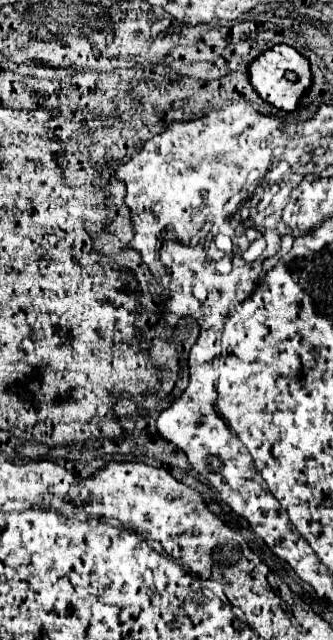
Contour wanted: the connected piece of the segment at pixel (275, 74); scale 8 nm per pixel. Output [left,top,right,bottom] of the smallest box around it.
[247,45,311,111]

